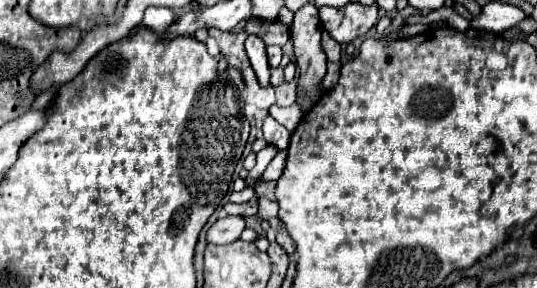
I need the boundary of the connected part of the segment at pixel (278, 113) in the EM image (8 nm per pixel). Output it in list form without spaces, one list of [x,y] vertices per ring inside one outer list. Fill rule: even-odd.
[[[293,104],[293,106],[289,106],[289,108],[273,106],[273,108],[269,110],[269,114],[271,114],[279,124],[283,124],[289,132],[293,132],[293,130],[297,128],[297,124],[301,122],[301,118],[303,118],[303,114],[301,114],[301,110],[299,110],[297,104]]]

